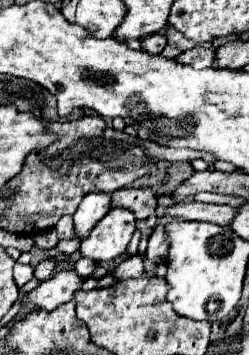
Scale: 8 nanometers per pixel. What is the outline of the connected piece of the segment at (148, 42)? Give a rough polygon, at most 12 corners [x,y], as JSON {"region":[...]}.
{"region":[[151,34],[141,40],[147,54],[159,54],[165,48],[165,36]]}

